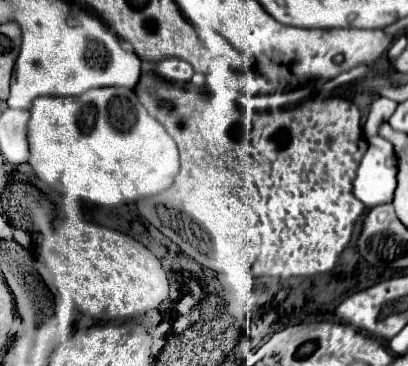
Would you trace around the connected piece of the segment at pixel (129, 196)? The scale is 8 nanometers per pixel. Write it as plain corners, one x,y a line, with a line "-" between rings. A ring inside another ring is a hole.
93,88
77,98
35,98
29,112
29,164
39,180
63,196
75,196
95,206
119,208
167,190
179,172
179,152
173,138
153,116
149,116
129,88

